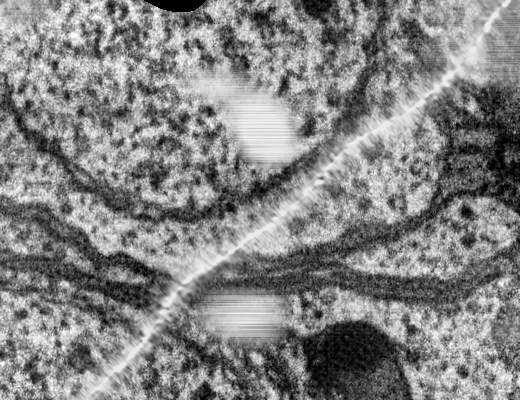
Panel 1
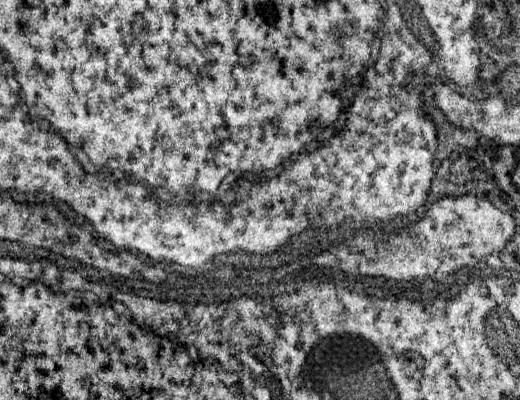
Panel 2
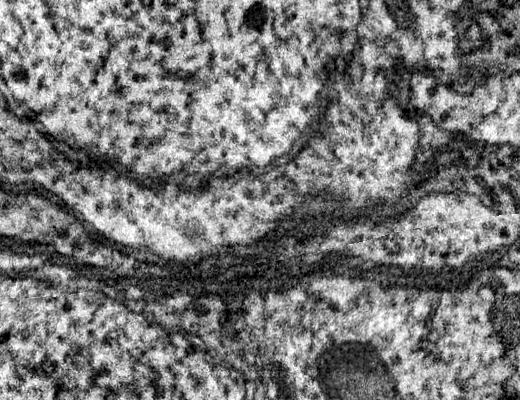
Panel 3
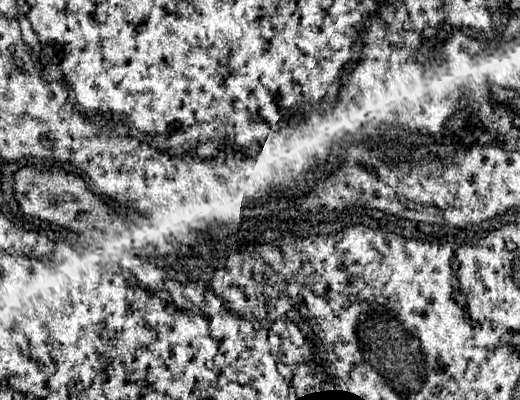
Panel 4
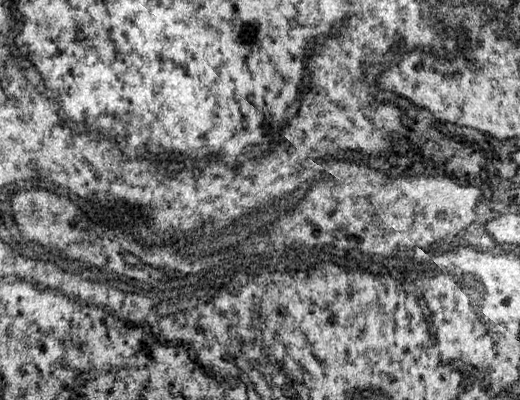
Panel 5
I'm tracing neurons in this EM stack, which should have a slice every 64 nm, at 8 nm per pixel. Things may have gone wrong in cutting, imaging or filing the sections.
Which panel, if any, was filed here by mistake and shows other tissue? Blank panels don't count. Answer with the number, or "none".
none

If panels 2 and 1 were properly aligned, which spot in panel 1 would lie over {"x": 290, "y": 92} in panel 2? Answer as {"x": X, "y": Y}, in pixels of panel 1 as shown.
{"x": 284, "y": 98}

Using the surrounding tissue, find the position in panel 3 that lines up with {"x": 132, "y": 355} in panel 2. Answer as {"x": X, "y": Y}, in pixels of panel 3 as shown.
{"x": 142, "y": 349}

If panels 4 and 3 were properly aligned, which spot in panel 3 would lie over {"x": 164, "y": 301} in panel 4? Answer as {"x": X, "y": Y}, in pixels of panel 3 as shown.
{"x": 148, "y": 318}

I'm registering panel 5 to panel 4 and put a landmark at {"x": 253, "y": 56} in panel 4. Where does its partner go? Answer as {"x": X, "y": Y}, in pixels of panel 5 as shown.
{"x": 226, "y": 62}

